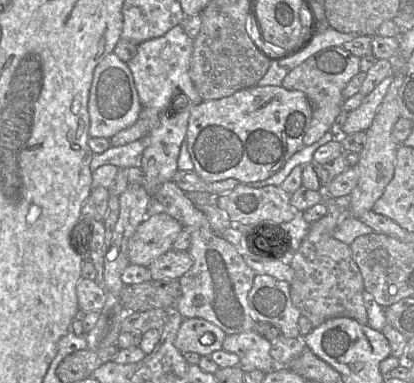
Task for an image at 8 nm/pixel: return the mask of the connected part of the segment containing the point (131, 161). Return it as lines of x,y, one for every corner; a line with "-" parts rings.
137,140
118,147
110,147
104,153
94,154
90,170
94,173
103,165
115,165
118,169
138,166
139,159
146,148
145,140

